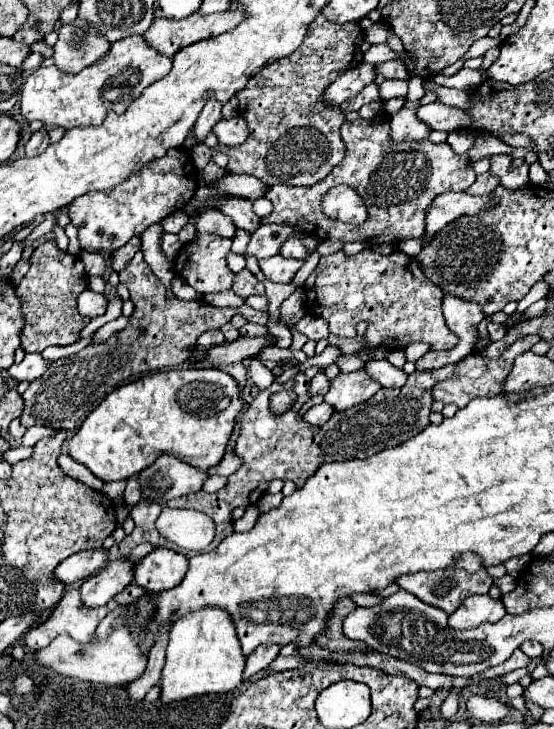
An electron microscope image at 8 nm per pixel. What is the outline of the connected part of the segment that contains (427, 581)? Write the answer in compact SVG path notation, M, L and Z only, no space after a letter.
M462 554L454 568L446 568L446 570L438 570L438 572L406 574L406 576L398 578L398 586L402 590L414 594L416 598L420 598L422 602L426 602L430 606L442 608L446 614L452 614L462 604L462 600L466 600L468 596L488 594L492 582L494 580L486 574L486 568L480 564L480 558L474 554Z

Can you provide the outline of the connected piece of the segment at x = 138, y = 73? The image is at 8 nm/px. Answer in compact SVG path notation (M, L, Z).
M134 34L114 42L110 50L98 62L94 62L94 66L84 68L80 74L62 74L54 66L38 68L26 78L22 88L21 114L28 122L40 120L46 126L54 124L66 130L78 126L100 126L106 112L114 110L116 114L122 114L146 86L164 78L170 68L172 58L158 54L154 48L144 44L142 36Z

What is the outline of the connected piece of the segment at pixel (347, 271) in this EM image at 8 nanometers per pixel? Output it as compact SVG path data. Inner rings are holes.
M370 248L354 256L346 256L342 252L324 256L320 258L316 270L312 272L312 278L308 276L304 290L308 296L308 314L324 318L332 334L338 334L344 338L358 338L356 326L358 322L366 320L368 330L364 334L364 344L370 348L404 350L408 344L426 342L430 344L432 350L450 350L458 344L458 336L452 334L452 330L446 326L446 320L442 314L442 296L444 296L442 290L424 276L420 264L414 258L406 256L400 250L394 250L390 256L376 254Z

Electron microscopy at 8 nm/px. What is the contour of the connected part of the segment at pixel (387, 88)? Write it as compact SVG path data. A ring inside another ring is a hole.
M384 80L380 84L380 98L404 98L408 94L408 80Z

